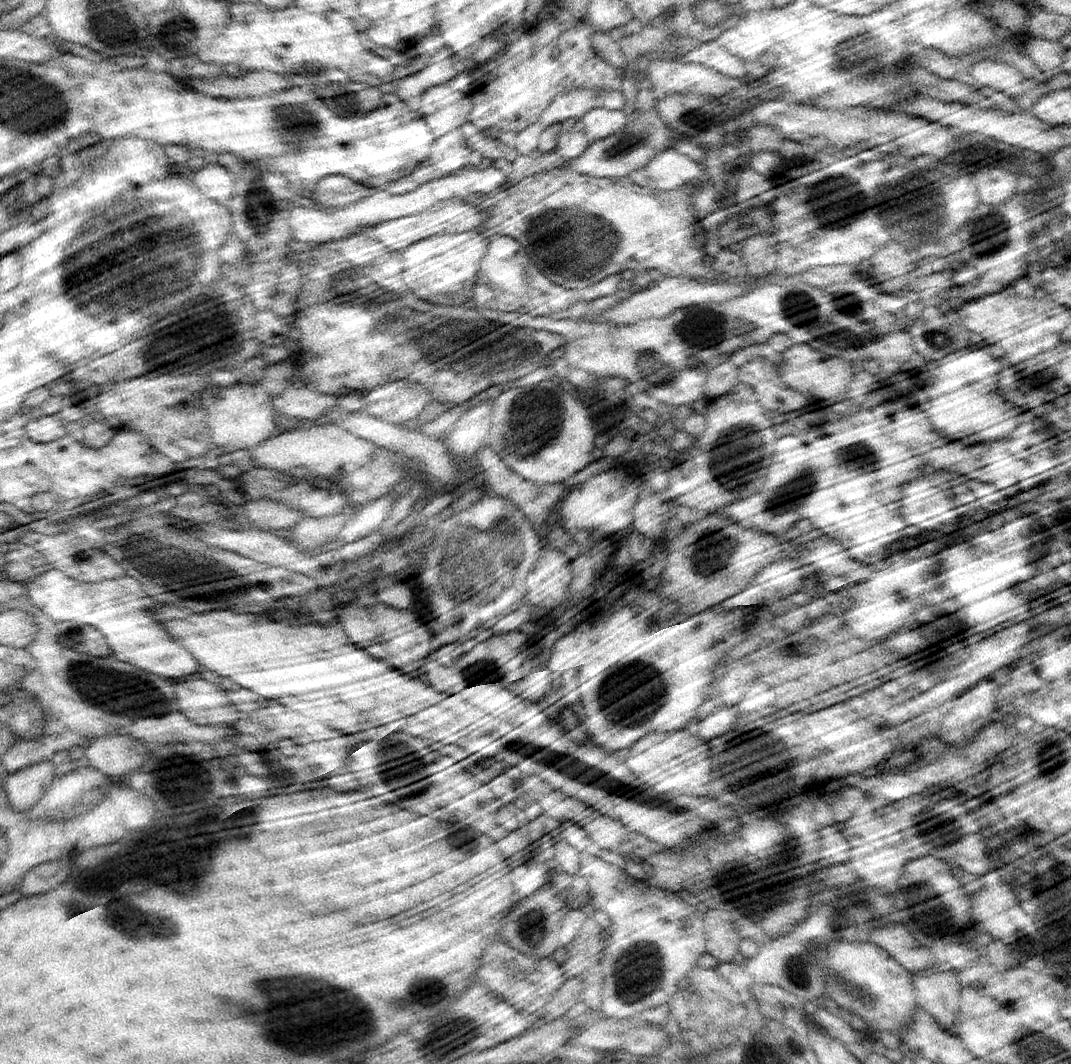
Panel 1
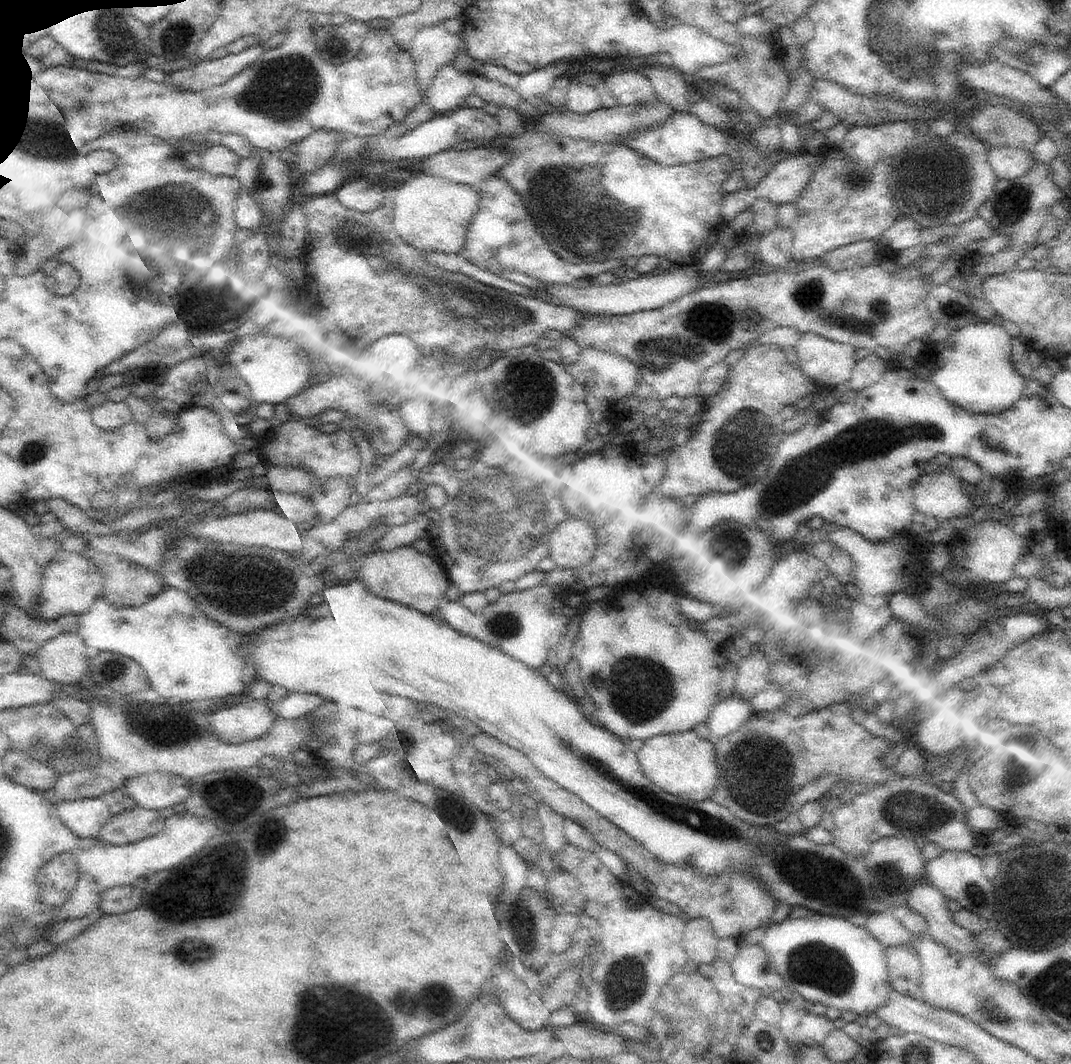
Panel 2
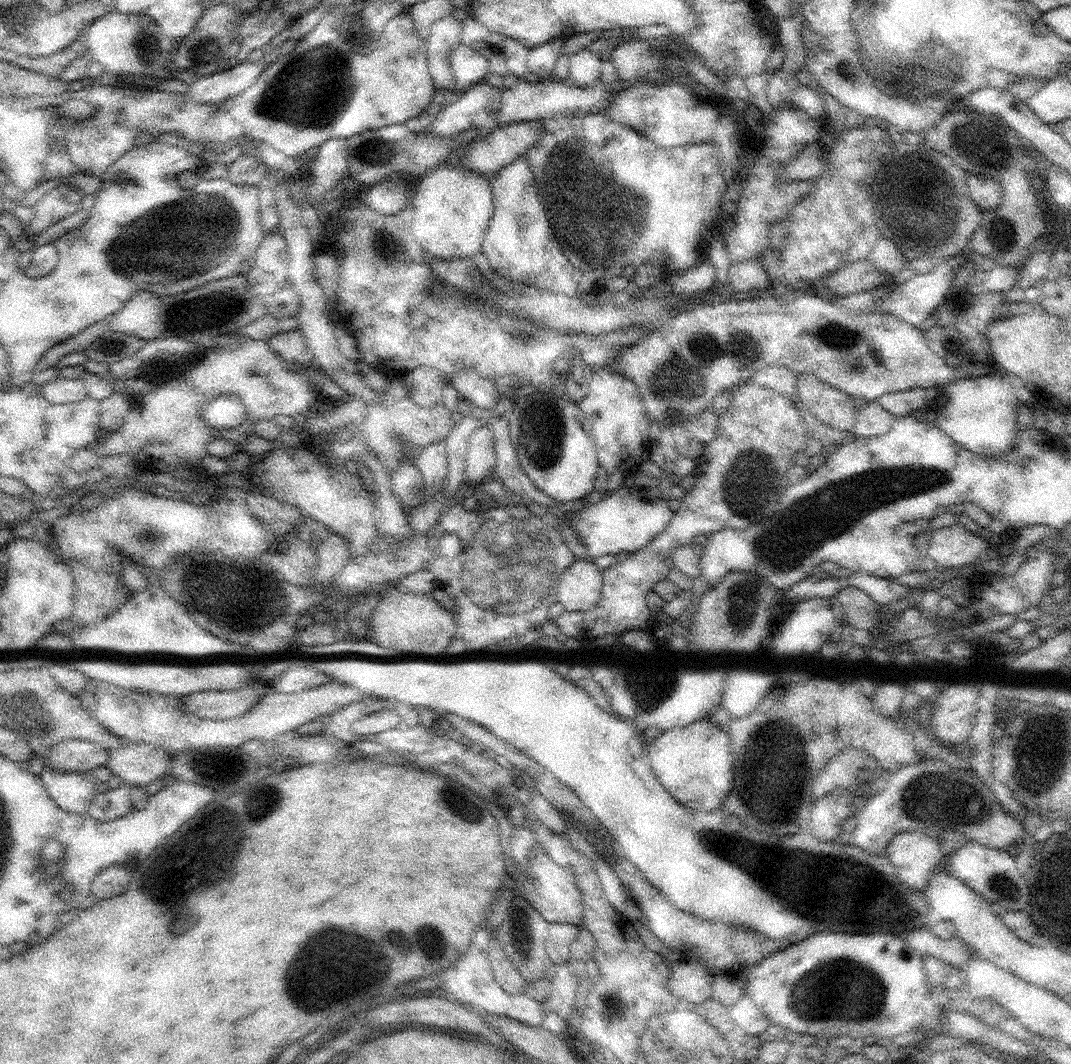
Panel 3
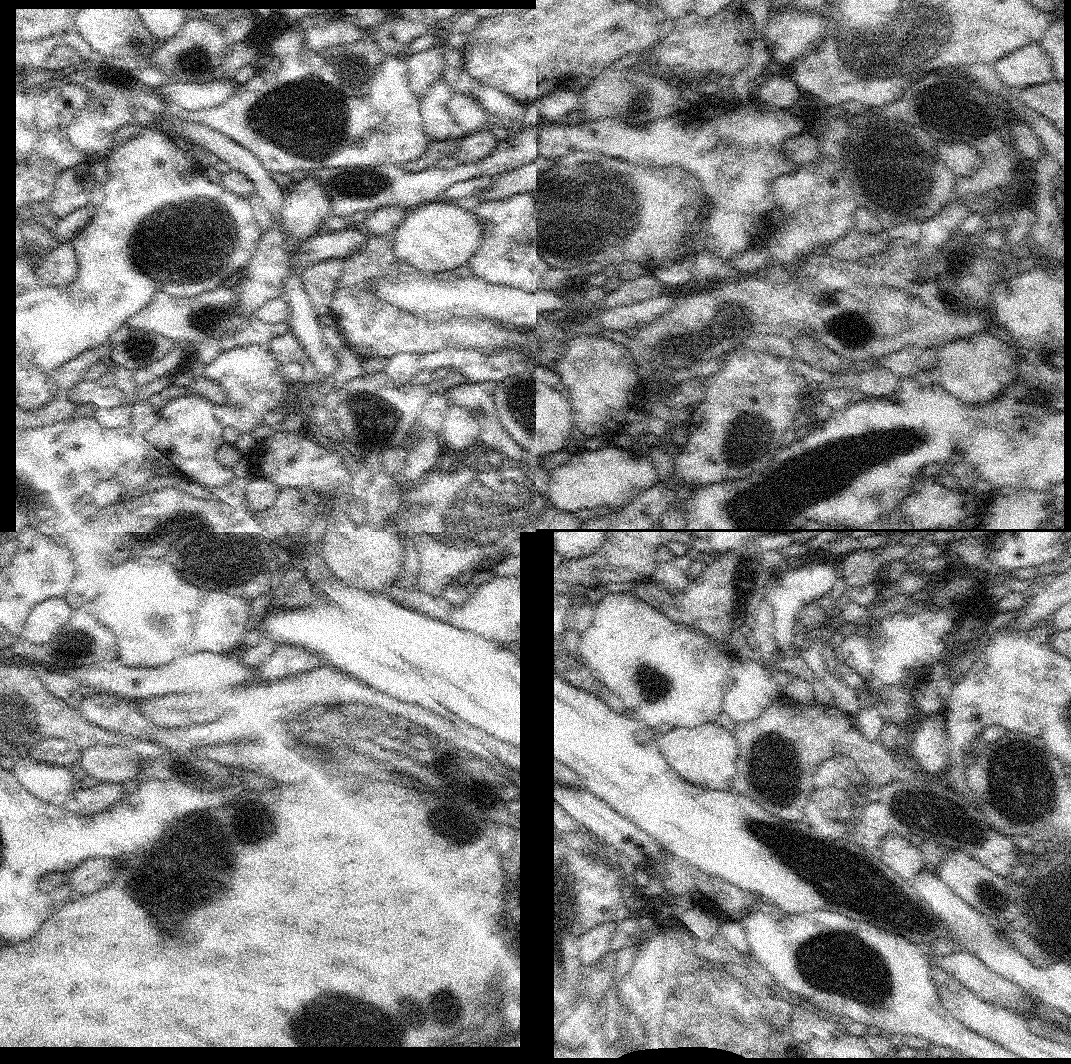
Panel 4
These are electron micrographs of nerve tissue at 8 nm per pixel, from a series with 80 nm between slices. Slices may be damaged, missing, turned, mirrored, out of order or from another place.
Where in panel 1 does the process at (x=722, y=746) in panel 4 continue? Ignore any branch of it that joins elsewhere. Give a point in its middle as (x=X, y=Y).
(x=674, y=763)

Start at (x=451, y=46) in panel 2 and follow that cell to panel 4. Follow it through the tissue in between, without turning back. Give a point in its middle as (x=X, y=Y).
(x=439, y=124)

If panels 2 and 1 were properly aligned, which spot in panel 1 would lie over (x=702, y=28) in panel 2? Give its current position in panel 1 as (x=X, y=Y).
(x=668, y=59)

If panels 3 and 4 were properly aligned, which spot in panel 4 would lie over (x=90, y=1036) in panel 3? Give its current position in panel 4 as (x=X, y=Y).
(x=68, y=1026)

